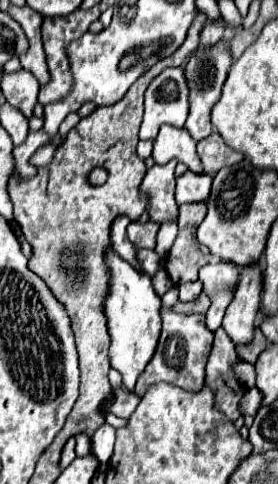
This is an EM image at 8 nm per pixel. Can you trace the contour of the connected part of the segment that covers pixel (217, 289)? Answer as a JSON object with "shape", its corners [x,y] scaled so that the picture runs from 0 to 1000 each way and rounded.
{"shape":[[[831,539],[745,543],[716,556],[716,576],[730,581],[730,601],[759,614],[759,634],[745,643],[745,676],[773,684],[809,651],[817,630],[838,618],[845,585],[860,581],[860,552]]]}

